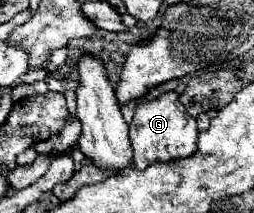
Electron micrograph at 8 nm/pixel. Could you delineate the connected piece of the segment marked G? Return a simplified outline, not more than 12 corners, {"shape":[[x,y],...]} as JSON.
{"shape":[[177,92],[141,102],[129,126],[133,164],[191,156],[195,118]]}

